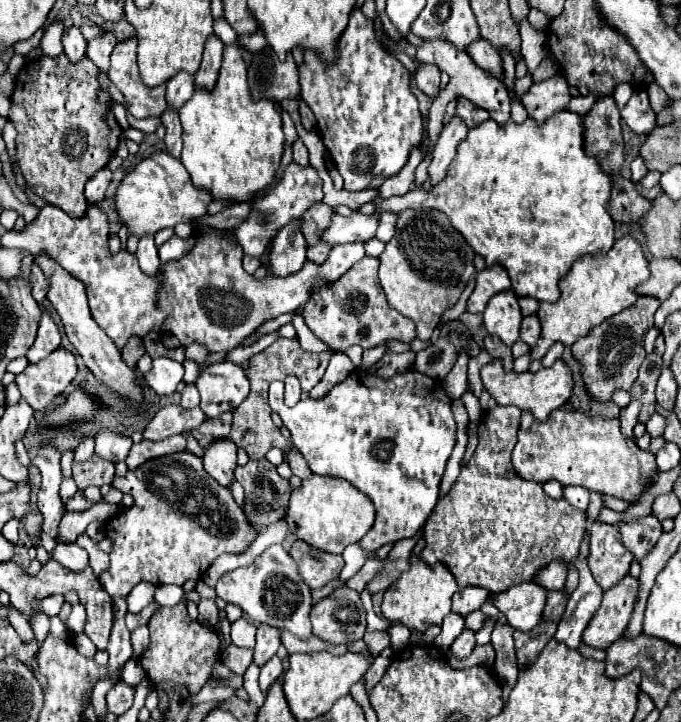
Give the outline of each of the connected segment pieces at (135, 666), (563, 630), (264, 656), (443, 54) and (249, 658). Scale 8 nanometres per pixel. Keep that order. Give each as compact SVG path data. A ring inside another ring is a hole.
M130 658L128 662L126 662L126 666L124 666L124 670L122 670L122 678L124 678L124 682L128 684L128 686L132 686L132 688L136 688L142 680L144 680L144 670L142 670L142 666L140 666L140 660L136 660L136 658Z
M576 562L576 568L580 572L580 584L568 598L566 612L554 636L558 642L564 642L570 648L578 648L582 644L582 632L600 608L604 594L604 590L592 578L592 572L588 570L586 562Z
M258 626L256 646L254 646L254 662L258 666L264 666L264 662L268 662L268 658L272 658L276 654L278 646L280 646L280 632L272 626Z
M426 40L424 46L420 46L416 50L416 60L418 62L434 62L434 64L438 64L438 68L442 72L450 74L448 86L444 88L444 92L438 92L436 100L430 106L428 134L430 134L432 144L436 144L436 140L440 136L442 116L444 116L446 104L450 100L454 100L454 98L458 98L458 96L464 96L464 98L476 102L476 106L482 106L484 110L488 110L490 116L492 116L492 120L496 120L498 124L506 124L510 120L510 94L508 94L508 88L504 86L504 82L498 80L498 78L492 78L488 72L482 74L482 68L478 68L478 64L472 58L462 58L462 50L456 50L456 46L452 46L450 42L444 42L444 40Z
M230 644L220 655L221 661L236 674L243 675L253 661L253 650Z

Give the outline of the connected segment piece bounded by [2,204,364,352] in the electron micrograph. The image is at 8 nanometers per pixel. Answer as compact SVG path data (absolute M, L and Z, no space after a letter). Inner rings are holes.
M46 204L34 222L26 224L22 230L8 230L2 236L2 246L28 250L32 254L44 250L64 264L70 274L86 282L92 318L114 340L118 350L122 350L132 336L144 338L154 332L160 336L172 334L184 346L200 342L210 352L228 352L266 320L304 306L316 278L336 282L364 256L362 242L334 246L328 260L318 266L318 270L300 270L298 274L284 278L269 271L266 278L256 280L244 272L244 252L232 234L200 226L196 232L196 244L188 254L180 260L162 264L154 276L148 276L140 270L136 254L128 250L112 254L108 250L108 232L108 216L96 204L90 204L86 216L78 220L70 220L70 216L58 206Z

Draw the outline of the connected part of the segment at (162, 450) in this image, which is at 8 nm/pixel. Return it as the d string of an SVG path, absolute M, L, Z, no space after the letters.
M172 436L168 440L160 440L160 442L152 442L152 440L142 440L138 444L132 446L126 464L130 470L136 470L140 464L144 464L150 458L158 458L158 456L166 456L166 454L174 454L186 450L186 440L184 436Z

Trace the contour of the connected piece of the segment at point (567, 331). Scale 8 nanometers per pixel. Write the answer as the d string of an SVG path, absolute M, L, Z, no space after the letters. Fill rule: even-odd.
M626 234L620 238L612 250L608 252L598 252L598 254L588 254L584 258L578 258L570 272L560 280L560 298L558 302L540 302L538 318L542 324L542 336L540 344L532 348L532 358L544 358L548 348L552 346L550 342L562 342L562 344L574 344L580 336L588 334L588 330L612 314L618 314L620 310L632 306L636 300L636 288L644 280L650 278L650 268L648 268L648 258L644 254L642 244Z

